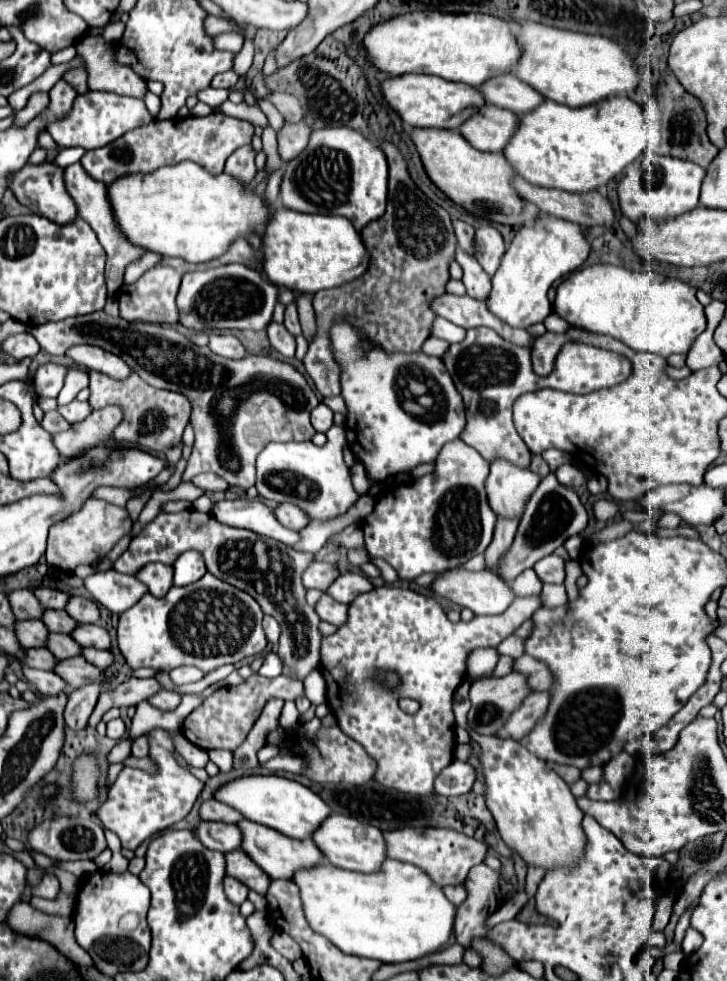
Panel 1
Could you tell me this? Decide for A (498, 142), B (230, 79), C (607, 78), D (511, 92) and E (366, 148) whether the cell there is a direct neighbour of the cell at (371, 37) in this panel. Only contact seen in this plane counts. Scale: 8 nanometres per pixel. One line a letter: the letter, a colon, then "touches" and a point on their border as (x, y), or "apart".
A: apart
B: apart
C: touches (519, 53)
D: touches (493, 77)
E: apart

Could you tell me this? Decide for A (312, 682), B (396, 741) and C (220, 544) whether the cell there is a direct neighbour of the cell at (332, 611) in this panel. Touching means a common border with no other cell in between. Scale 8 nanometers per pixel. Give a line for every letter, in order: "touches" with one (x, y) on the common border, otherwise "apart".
A: apart
B: touches (346, 617)
C: touches (317, 614)

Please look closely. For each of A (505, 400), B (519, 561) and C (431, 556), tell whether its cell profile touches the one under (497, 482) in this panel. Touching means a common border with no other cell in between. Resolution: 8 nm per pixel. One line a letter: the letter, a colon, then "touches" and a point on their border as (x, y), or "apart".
A: touches (510, 463)
B: touches (529, 499)
C: touches (486, 494)

